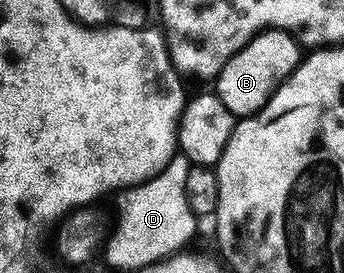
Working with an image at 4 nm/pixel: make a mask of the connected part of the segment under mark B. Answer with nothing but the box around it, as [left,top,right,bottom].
[215,28,303,117]

